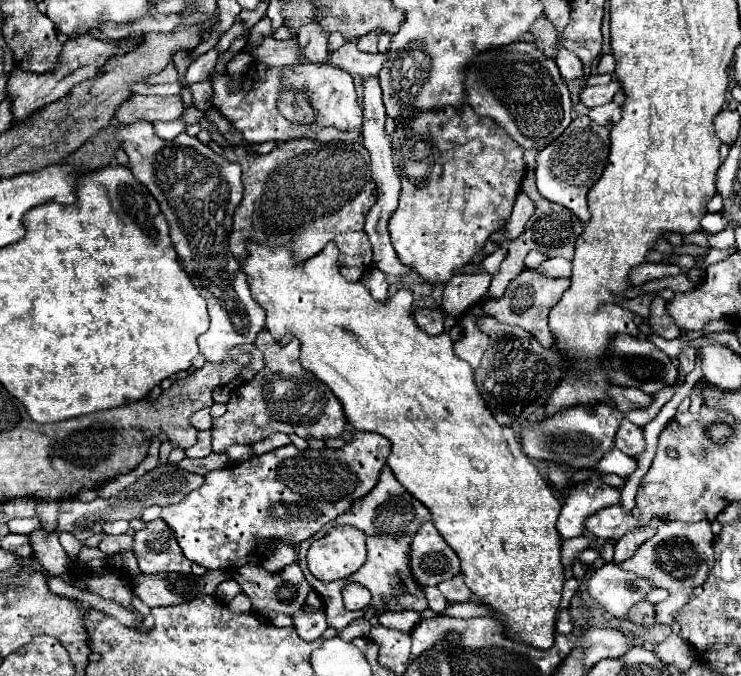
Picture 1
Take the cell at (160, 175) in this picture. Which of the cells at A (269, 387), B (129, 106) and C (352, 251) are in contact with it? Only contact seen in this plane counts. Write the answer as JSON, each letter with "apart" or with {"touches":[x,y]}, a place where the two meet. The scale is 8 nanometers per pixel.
{"A":{"touches":[258,334]},"B":{"touches":[134,122]},"C":{"touches":[238,204]}}

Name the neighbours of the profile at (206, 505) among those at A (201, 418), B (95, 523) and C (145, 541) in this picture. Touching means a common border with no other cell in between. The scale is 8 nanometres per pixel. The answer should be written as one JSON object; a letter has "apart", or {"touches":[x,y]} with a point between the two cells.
{"A":"apart","B":{"touches":[186,494]},"C":{"touches":[179,545]}}

